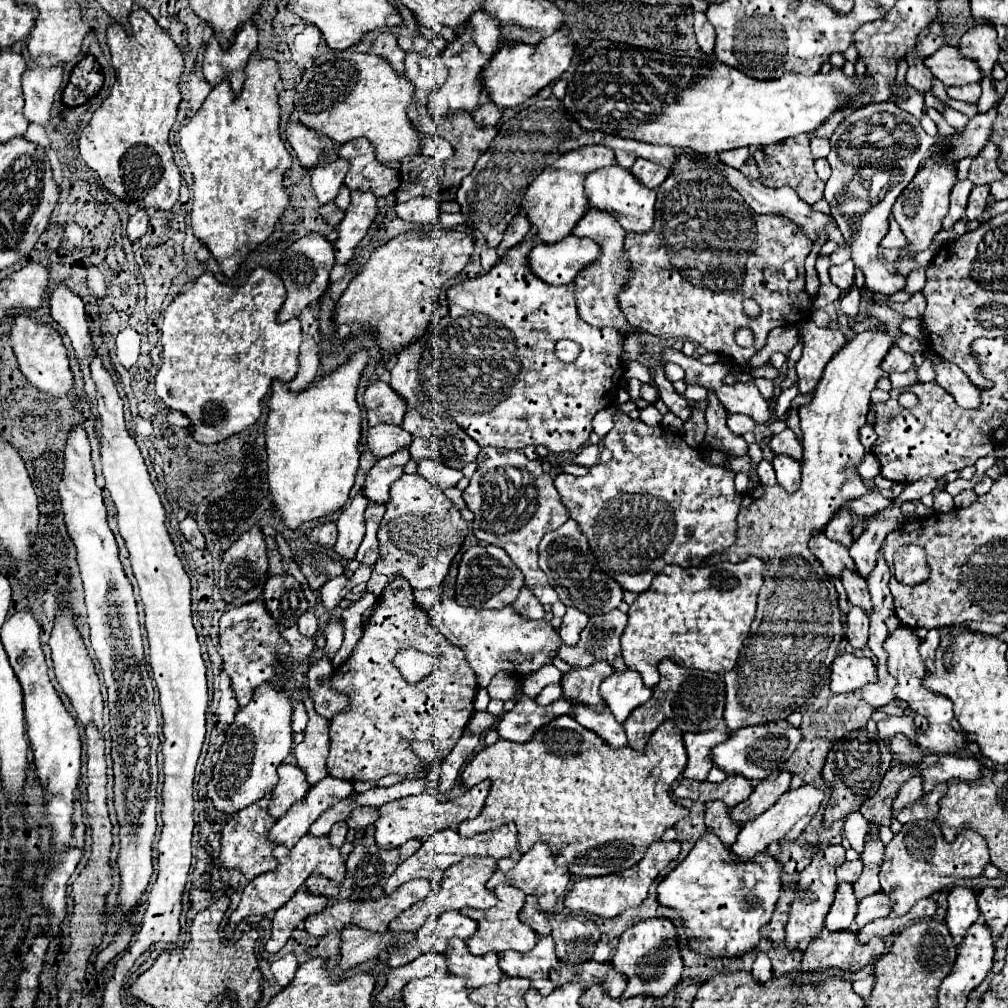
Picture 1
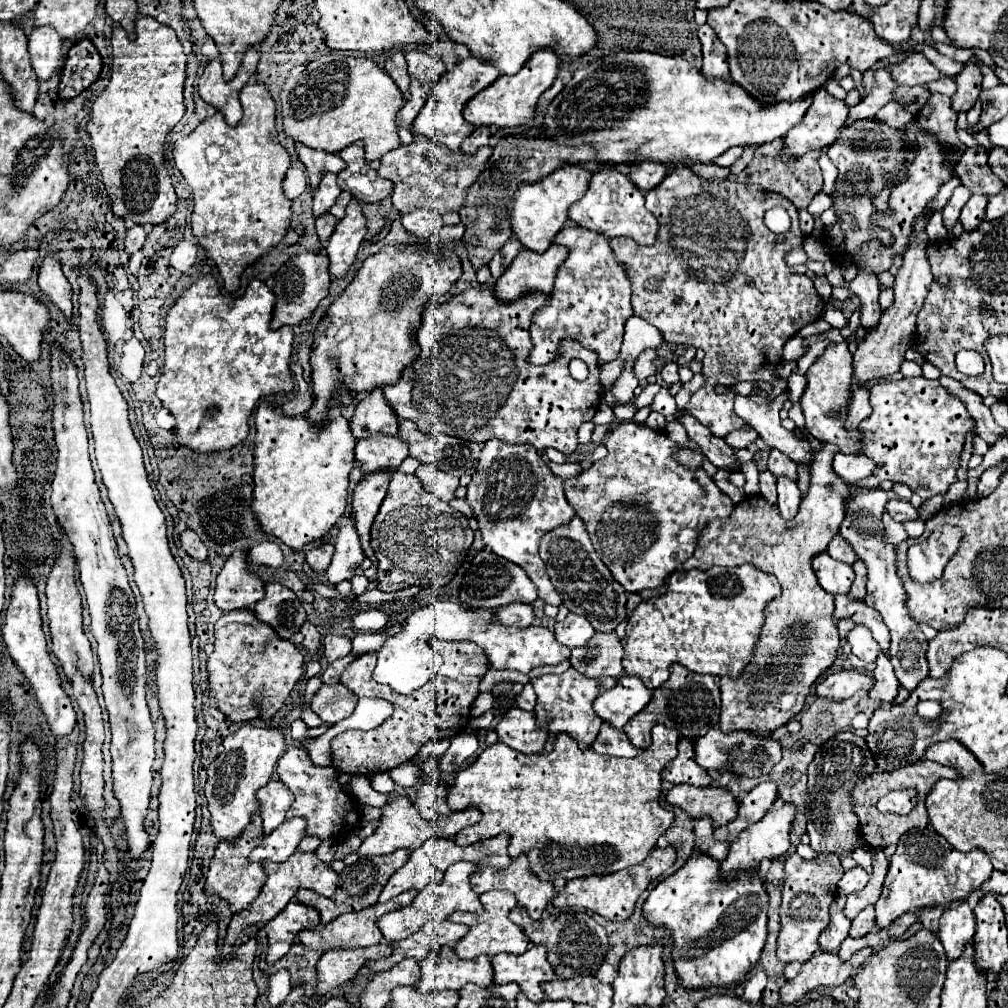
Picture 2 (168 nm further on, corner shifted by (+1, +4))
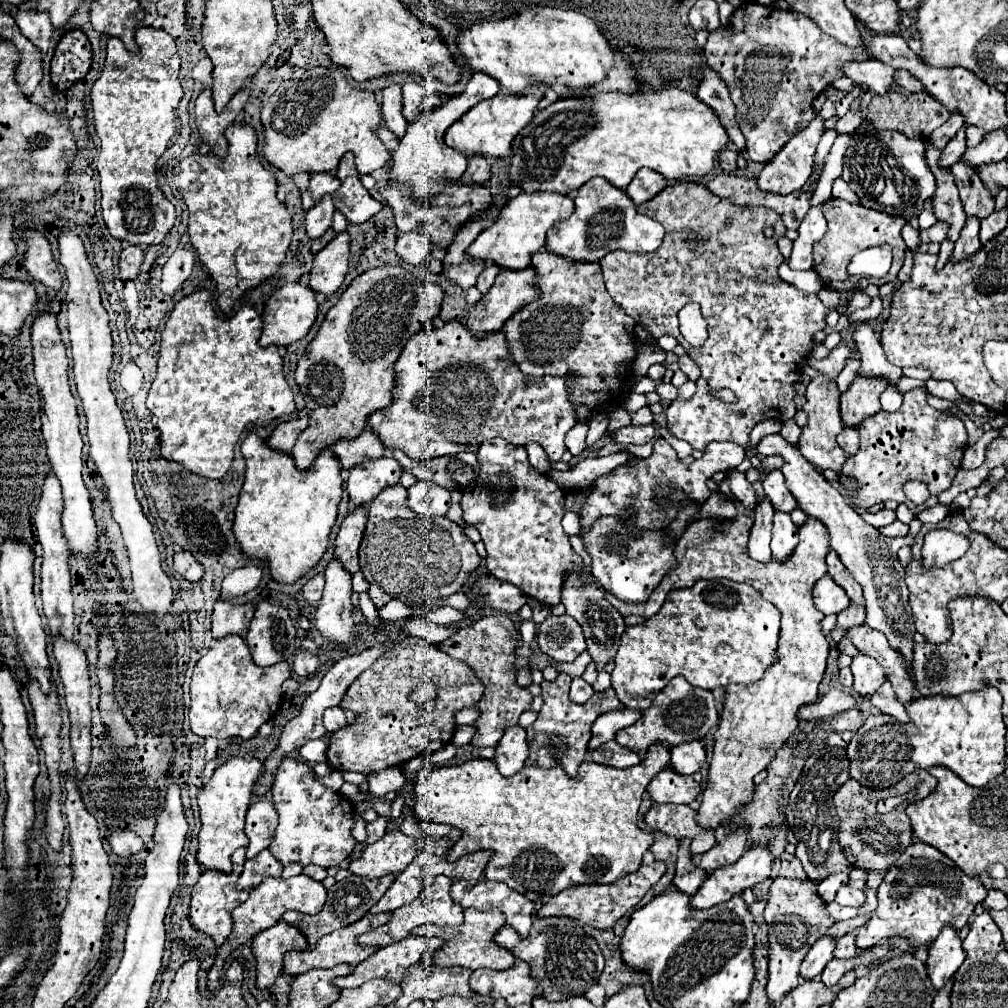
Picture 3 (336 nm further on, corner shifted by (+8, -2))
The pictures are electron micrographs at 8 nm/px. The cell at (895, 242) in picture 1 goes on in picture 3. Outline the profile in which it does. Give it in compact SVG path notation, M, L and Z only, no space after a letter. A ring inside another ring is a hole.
M839 177L838 180L833 183L832 196L834 198L844 199L846 200L846 202L849 202L851 204L860 203L858 196L854 192L852 192L852 190L848 186L848 183L843 181L841 177Z

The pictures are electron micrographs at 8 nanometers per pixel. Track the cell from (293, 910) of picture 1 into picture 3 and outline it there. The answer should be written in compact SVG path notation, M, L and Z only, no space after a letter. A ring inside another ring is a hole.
M280 920L270 930L260 932L252 940L252 952L256 956L256 986L268 988L280 976L280 964L288 950L308 948L306 936L292 924Z

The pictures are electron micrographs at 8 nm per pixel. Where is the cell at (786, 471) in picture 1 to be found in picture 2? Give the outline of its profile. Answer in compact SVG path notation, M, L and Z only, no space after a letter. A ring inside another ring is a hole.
M779 478L777 480L777 492L779 492L779 514L783 520L791 520L795 518L797 510L799 510L799 502L801 502L801 492L797 488L797 482L791 482L789 478Z

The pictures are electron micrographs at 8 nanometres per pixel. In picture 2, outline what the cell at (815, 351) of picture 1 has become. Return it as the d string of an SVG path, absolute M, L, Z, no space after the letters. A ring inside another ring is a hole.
M847 342L831 344L807 370L807 388L801 396L801 408L807 422L807 432L823 444L835 444L843 454L855 454L861 448L861 432L845 430L847 406L853 386L853 358Z

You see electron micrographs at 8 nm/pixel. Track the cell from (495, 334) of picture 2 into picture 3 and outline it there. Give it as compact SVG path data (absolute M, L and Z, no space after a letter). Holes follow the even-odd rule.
M450 320L444 322L442 328L420 330L408 340L406 348L396 360L394 400L388 408L372 412L368 416L368 426L382 438L386 448L400 448L412 460L432 460L444 454L476 452L484 440L500 436L518 446L536 442L546 450L550 462L558 462L566 452L564 438L578 422L574 404L568 400L568 386L572 380L576 380L574 374L554 378L544 376L542 380L524 376L508 352L504 330L488 332L486 336L478 338L464 322Z

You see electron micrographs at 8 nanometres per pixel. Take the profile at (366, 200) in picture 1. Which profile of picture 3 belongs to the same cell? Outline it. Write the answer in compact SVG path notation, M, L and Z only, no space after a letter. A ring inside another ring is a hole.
M340 232L314 256L314 266L310 272L312 290L322 292L326 298L330 298L344 282L344 276L348 272L348 256L350 234Z

